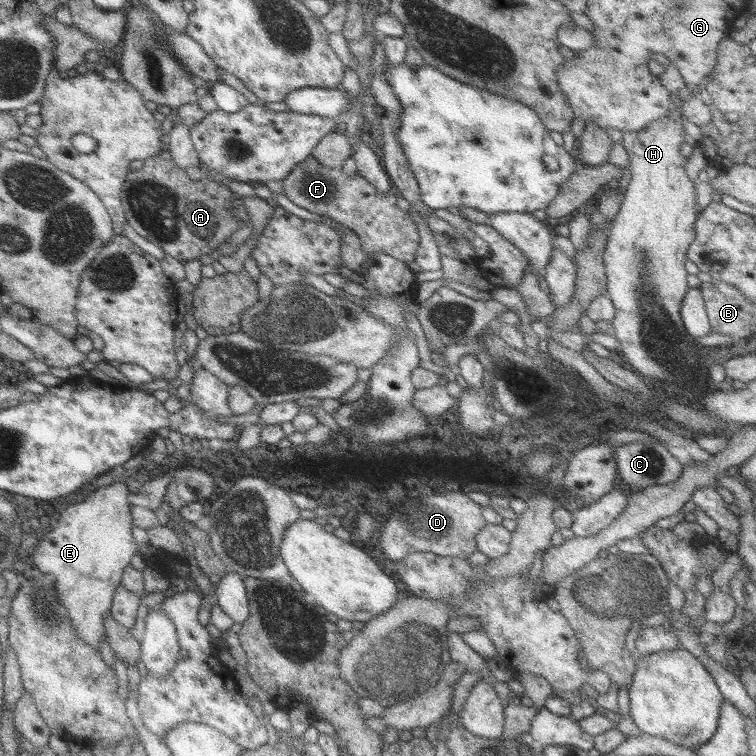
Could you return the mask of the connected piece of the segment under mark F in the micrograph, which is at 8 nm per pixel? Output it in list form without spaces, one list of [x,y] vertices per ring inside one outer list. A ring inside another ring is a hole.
[[[308,156],[296,164],[291,172],[281,180],[284,195],[289,202],[305,208],[307,212],[327,216],[335,222],[355,232],[361,243],[365,256],[375,252],[391,256],[399,262],[413,261],[413,254],[418,247],[417,227],[409,217],[408,211],[402,211],[395,205],[396,195],[393,191],[377,194],[371,184],[359,175],[347,177],[340,168],[327,168]]]

